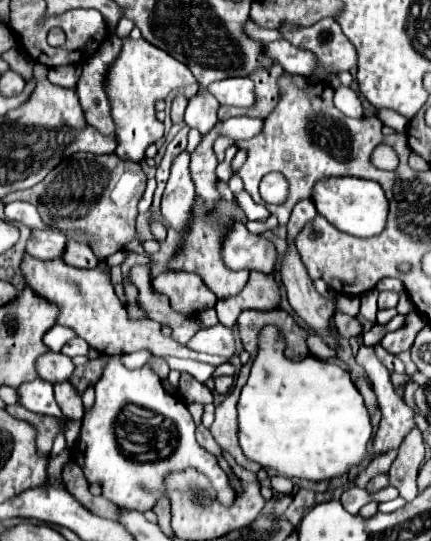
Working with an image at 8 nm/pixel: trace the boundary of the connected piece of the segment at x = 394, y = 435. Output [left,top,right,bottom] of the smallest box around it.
[355,346,415,456]

